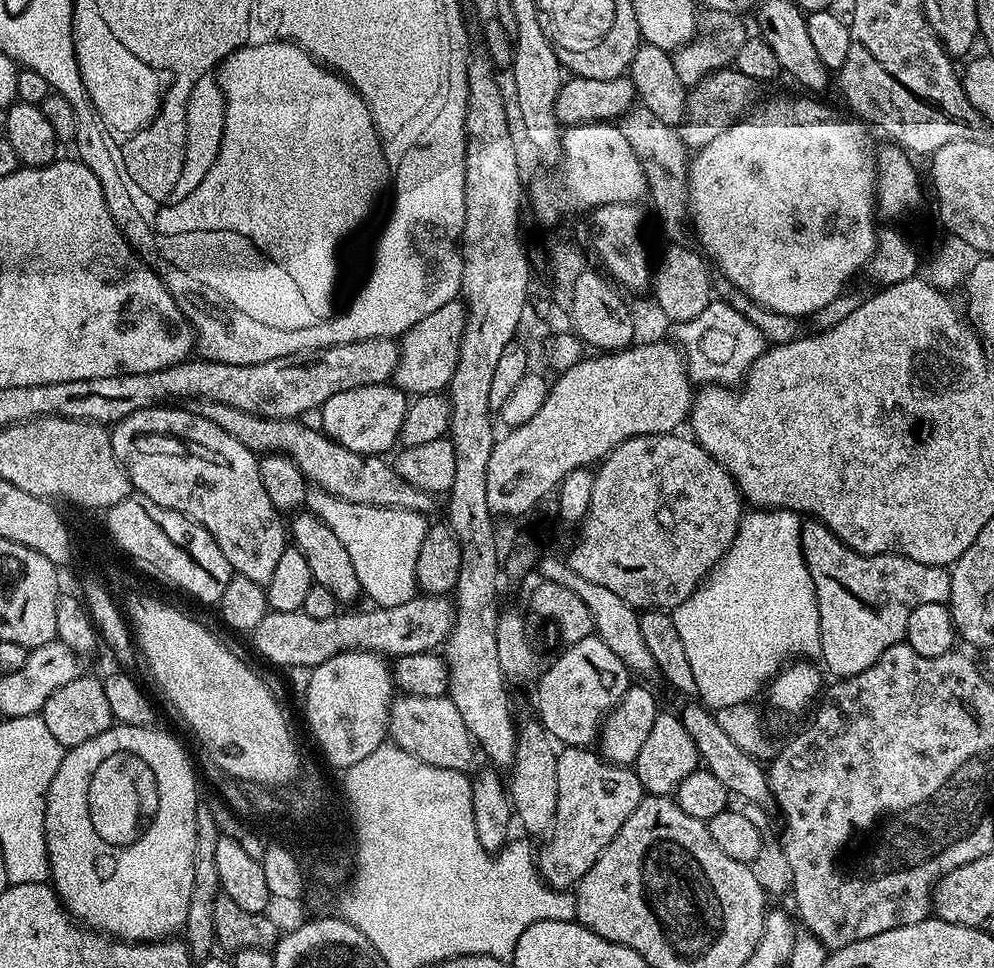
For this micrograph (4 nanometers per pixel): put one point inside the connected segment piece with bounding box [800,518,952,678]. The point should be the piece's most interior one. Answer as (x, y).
(864, 603)

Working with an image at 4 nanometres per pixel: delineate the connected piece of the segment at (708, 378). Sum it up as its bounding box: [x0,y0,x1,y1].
[671,299,768,386]

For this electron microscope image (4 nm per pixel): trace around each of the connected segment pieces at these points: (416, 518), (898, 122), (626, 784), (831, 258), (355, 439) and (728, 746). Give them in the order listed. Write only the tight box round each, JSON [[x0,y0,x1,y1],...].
[[313,500,428,607],[834,43,977,157],[538,746,646,890],[687,98,878,316],[319,382,409,456],[678,702,772,805]]

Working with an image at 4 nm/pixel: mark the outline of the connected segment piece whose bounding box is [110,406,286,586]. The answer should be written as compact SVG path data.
M184 406L143 408L119 421L111 429L110 435L120 467L127 472L133 489L139 495L158 502L158 506L178 510L183 516L198 522L198 526L205 528L210 538L218 542L218 550L226 554L226 562L230 562L235 575L267 586L270 578L274 578L278 558L282 558L286 547L286 524L280 521L283 520L281 513L277 512L266 489L262 487L257 453L230 438L230 434L214 426L214 422L206 422L206 418L189 412Z

